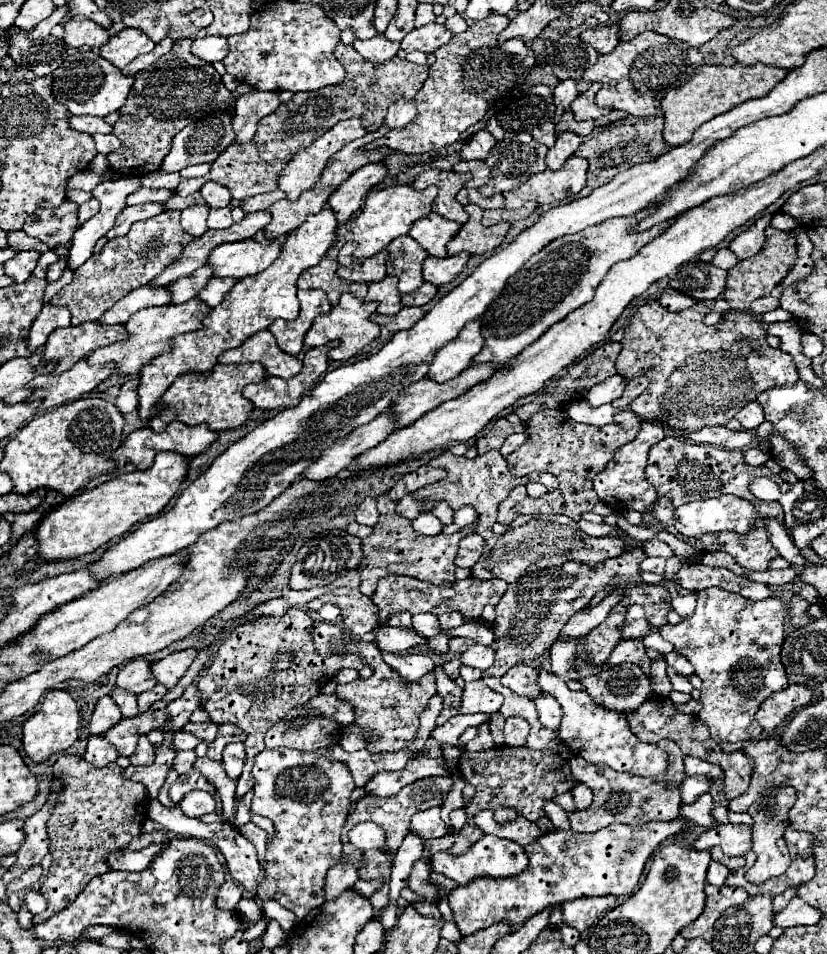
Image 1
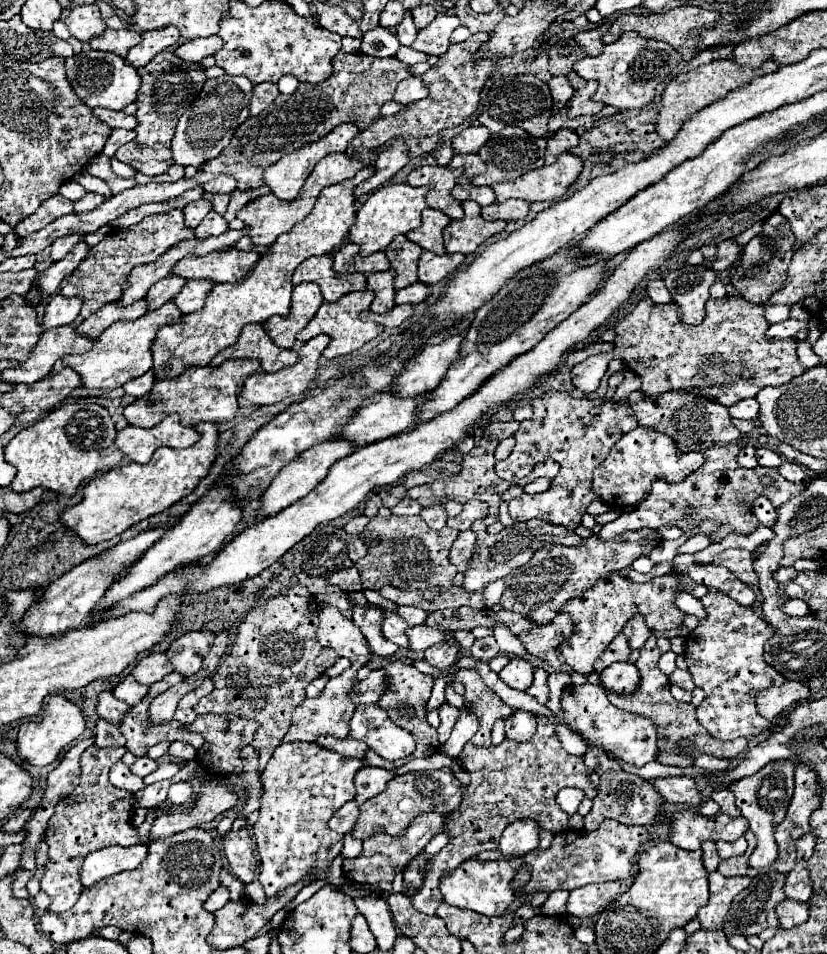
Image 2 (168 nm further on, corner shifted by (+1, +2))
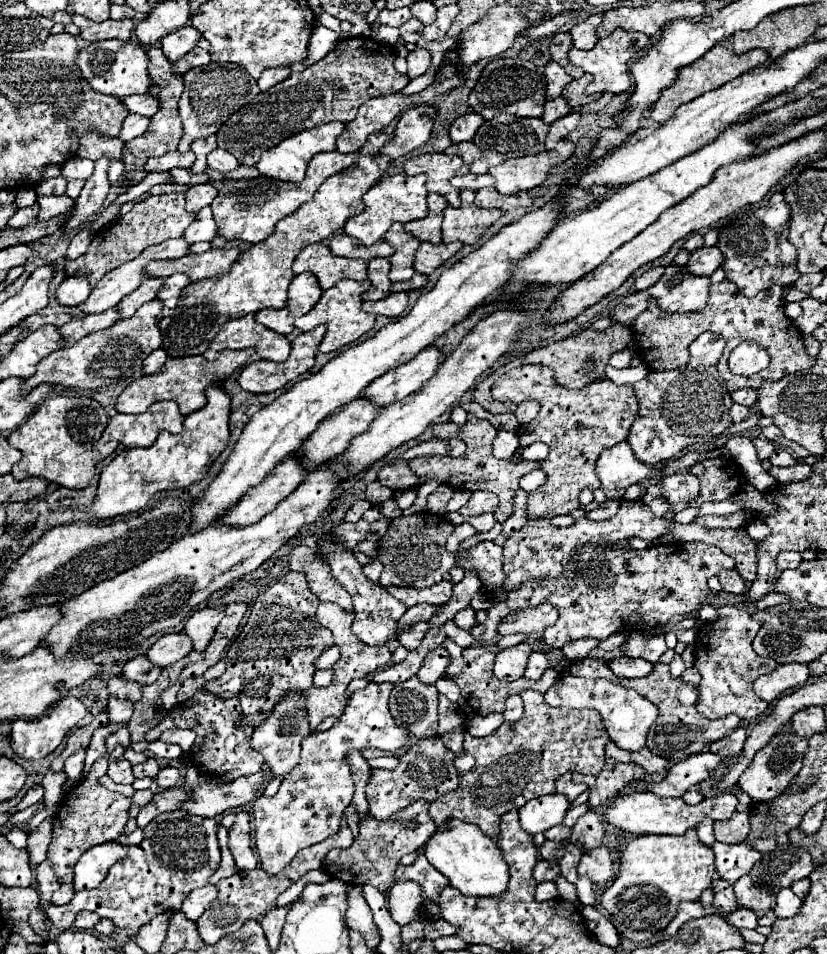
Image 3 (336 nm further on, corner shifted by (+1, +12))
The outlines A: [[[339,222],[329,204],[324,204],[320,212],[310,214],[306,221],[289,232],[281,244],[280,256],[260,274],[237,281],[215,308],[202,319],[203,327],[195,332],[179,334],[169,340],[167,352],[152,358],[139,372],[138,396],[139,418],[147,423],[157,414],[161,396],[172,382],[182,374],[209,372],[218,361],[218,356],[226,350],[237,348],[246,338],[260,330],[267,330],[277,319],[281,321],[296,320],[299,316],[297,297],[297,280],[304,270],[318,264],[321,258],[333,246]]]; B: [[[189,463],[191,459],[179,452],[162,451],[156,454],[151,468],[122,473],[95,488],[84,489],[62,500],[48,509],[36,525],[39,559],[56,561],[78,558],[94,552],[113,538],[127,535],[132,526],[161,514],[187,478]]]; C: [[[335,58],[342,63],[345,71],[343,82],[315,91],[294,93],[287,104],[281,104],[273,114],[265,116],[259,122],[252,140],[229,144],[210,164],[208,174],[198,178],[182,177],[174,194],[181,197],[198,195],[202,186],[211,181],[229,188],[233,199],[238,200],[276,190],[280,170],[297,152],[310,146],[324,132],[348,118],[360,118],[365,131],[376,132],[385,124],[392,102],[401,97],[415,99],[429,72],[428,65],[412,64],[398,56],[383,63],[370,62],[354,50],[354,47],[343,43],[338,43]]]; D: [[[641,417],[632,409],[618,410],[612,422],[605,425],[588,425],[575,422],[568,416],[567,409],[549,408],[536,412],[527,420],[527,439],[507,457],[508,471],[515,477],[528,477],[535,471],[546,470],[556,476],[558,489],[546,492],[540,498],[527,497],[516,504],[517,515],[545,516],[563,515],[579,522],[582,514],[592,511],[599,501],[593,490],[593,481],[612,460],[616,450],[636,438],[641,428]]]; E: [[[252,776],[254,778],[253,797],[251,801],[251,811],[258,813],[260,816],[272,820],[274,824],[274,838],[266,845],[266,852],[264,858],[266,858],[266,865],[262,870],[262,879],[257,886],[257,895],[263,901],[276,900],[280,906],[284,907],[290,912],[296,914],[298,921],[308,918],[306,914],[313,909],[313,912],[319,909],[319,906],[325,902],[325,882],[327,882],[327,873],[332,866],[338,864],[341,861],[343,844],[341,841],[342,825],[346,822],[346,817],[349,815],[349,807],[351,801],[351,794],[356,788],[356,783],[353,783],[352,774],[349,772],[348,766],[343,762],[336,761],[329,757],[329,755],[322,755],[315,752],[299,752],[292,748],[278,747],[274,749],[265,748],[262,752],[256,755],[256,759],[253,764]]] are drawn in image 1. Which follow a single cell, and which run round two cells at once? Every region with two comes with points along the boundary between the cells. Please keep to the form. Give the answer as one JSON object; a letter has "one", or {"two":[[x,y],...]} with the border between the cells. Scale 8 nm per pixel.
{"A":"one","B":"one","C":"one","D":"one","E":"one"}

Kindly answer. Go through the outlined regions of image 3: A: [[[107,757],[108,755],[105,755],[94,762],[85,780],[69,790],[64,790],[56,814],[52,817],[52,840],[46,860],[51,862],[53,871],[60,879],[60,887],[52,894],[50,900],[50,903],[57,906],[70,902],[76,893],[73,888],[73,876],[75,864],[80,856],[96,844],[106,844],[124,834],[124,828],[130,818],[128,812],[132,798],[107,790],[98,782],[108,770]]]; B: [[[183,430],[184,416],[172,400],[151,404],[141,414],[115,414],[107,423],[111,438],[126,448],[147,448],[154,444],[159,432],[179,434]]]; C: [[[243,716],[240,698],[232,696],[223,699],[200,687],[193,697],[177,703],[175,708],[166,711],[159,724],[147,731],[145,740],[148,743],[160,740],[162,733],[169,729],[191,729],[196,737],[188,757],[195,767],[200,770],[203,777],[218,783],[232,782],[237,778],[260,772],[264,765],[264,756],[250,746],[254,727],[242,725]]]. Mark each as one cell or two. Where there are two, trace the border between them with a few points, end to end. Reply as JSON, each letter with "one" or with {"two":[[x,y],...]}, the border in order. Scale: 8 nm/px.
{"A":"one","B":"one","C":"one"}

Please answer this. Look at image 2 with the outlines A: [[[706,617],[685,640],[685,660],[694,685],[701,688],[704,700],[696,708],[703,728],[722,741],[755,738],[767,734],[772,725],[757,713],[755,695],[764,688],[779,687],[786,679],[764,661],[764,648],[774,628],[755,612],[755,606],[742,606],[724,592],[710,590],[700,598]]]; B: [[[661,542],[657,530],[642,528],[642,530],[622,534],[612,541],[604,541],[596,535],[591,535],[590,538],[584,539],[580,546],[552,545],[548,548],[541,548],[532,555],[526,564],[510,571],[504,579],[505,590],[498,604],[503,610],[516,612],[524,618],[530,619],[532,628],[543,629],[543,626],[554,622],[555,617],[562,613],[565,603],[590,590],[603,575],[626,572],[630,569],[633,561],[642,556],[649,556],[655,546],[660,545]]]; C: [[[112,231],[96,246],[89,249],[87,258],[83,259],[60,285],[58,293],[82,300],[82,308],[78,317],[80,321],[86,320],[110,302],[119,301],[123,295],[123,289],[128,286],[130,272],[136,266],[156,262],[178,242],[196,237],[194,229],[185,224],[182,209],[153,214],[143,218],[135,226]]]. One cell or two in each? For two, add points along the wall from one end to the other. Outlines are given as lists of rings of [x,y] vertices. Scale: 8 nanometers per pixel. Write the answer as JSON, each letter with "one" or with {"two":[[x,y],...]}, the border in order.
{"A":"one","B":"one","C":"one"}

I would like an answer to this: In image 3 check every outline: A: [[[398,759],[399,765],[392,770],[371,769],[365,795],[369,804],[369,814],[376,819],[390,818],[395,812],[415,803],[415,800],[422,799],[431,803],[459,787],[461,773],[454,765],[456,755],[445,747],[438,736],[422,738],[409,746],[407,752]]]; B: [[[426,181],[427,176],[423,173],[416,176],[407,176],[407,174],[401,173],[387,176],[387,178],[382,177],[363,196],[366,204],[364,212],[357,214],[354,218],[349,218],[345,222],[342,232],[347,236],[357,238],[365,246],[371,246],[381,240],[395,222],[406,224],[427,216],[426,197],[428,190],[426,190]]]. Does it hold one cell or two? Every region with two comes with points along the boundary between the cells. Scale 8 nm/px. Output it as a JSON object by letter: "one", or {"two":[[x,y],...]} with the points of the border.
{"A":"one","B":"one"}

